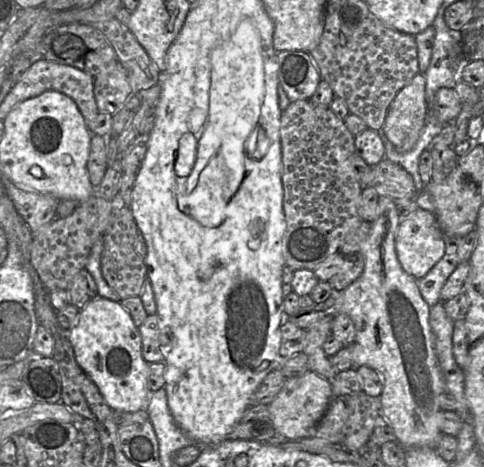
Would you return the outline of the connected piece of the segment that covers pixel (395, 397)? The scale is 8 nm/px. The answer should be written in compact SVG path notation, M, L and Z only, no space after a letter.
M379 196L378 216L371 223L371 231L363 243L360 253L365 260L362 274L357 280L340 292L336 292L336 313L347 314L355 326L353 347L353 368L368 366L382 377L382 415L391 424L396 441L408 449L418 446L435 446L441 434L438 415L441 411L440 396L446 391L439 366L434 334L429 324L430 306L420 294L418 280L406 273L396 254L396 234L400 219L395 203L387 196Z

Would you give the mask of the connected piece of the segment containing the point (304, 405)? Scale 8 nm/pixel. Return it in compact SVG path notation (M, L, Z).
M309 370L301 376L286 379L276 398L268 404L276 431L291 441L314 436L316 425L324 416L333 393L329 381Z

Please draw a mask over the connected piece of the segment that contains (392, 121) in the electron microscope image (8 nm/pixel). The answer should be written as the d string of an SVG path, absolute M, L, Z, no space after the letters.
M417 73L392 101L381 133L398 152L409 152L421 136L426 115L426 81Z

